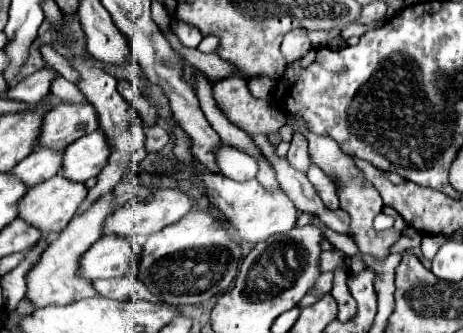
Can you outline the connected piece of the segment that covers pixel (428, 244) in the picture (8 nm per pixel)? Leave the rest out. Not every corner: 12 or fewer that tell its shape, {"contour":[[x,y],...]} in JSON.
{"contour":[[424,235],[422,253],[432,259],[444,235]]}

